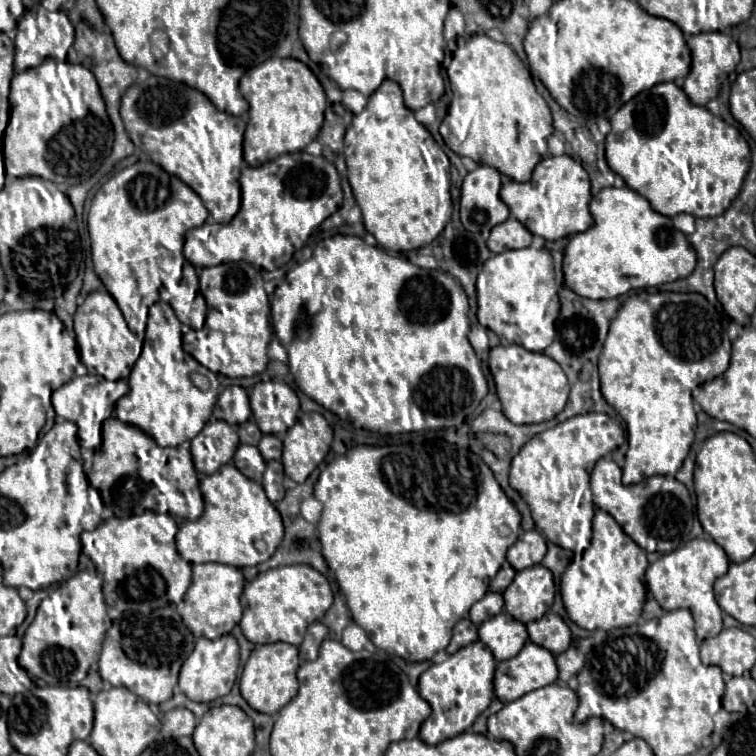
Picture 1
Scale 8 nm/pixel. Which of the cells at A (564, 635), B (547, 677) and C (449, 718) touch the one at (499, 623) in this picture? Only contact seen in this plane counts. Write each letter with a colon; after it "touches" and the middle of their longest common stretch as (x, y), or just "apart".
A: touches (526, 631)
B: touches (515, 655)
C: touches (488, 649)

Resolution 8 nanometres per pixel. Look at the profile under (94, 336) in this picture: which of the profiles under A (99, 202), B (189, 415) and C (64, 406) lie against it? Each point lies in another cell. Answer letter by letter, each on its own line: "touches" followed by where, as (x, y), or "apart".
A: touches (120, 311)
B: touches (134, 363)
C: touches (99, 375)

